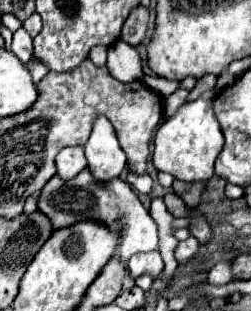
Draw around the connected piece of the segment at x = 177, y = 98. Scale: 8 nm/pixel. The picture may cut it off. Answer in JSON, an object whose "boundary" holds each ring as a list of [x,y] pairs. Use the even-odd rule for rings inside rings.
{"boundary":[[[181,88],[181,90],[177,90],[175,94],[167,96],[167,98],[163,100],[163,112],[165,112],[167,116],[171,116],[171,114],[173,114],[173,112],[175,112],[175,110],[177,110],[177,108],[179,108],[183,102],[185,102],[187,94],[189,94],[189,92]]]}

